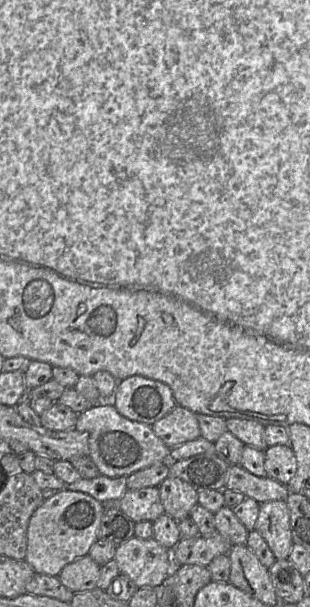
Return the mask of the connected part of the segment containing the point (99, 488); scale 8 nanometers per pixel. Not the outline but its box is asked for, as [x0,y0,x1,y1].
[62,475,128,503]

